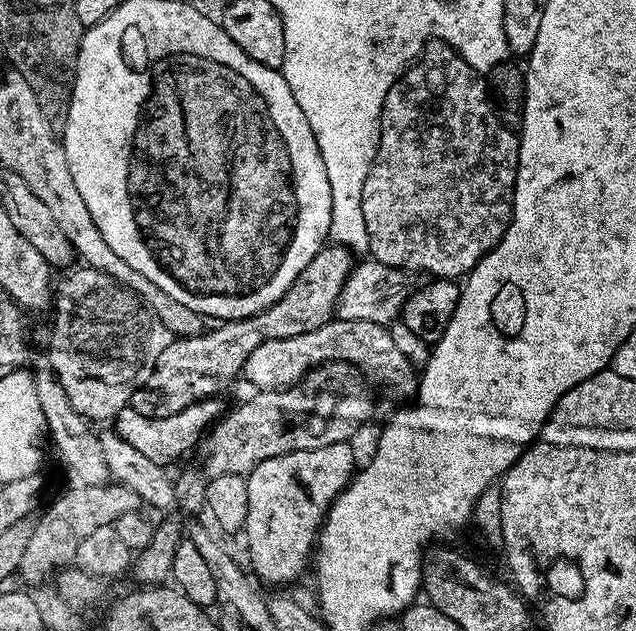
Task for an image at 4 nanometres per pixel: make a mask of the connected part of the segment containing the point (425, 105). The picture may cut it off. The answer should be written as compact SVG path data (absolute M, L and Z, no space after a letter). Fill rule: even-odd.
M429 41L417 57L417 60L405 70L405 73L387 91L387 99L383 99L381 112L381 138L377 144L377 154L373 160L371 171L367 175L367 183L363 183L363 223L369 236L369 253L372 260L387 263L396 269L414 271L422 269L425 273L434 273L437 279L464 278L477 264L501 242L513 214L513 188L517 178L519 163L518 134L507 129L497 118L497 110L489 96L489 86L482 74L475 72L464 59L450 47L446 41Z

